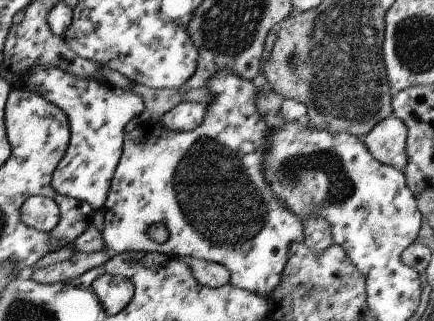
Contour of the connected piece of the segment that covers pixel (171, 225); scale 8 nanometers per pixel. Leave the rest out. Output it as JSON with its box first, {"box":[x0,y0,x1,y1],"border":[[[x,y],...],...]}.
{"box":[102,69,304,297],"border":[[[221,69],[219,73],[215,73],[215,77],[211,77],[211,81],[207,83],[206,89],[211,91],[213,99],[207,106],[207,113],[203,119],[203,123],[192,131],[171,131],[165,129],[160,121],[151,121],[151,123],[143,122],[133,129],[133,131],[125,134],[125,147],[122,149],[122,160],[118,165],[117,172],[114,174],[113,184],[110,186],[110,193],[106,200],[106,206],[102,209],[105,213],[105,227],[103,227],[102,235],[106,239],[106,250],[113,254],[120,252],[145,252],[145,253],[161,253],[168,254],[173,258],[193,257],[201,260],[217,262],[223,265],[230,273],[230,285],[235,288],[247,290],[249,293],[255,293],[259,297],[267,297],[279,283],[281,283],[281,274],[287,265],[290,246],[297,242],[304,242],[302,221],[295,215],[289,213],[287,207],[283,207],[283,203],[273,197],[271,187],[265,181],[265,151],[267,151],[267,137],[269,137],[270,128],[267,123],[261,119],[259,111],[257,111],[257,87],[258,82],[243,79],[235,73],[231,73],[229,69]]]}

